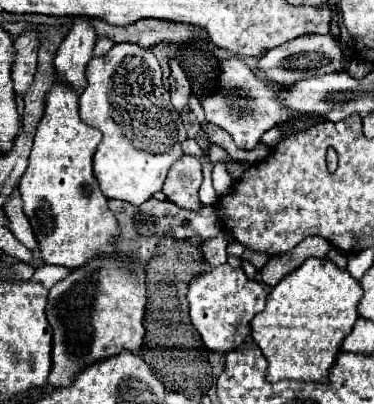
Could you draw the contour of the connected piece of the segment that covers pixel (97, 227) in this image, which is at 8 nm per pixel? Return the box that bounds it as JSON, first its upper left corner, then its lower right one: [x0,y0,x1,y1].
[19,83,127,271]

